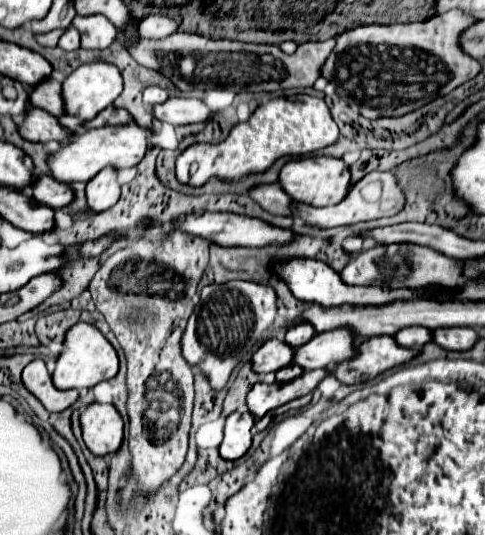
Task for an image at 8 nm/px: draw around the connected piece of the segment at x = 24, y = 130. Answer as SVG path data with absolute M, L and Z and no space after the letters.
M35 106L27 108L27 116L23 118L23 122L17 124L17 132L21 134L21 138L29 142L49 142L49 140L61 142L71 136L71 132L67 132L57 124L55 116Z

